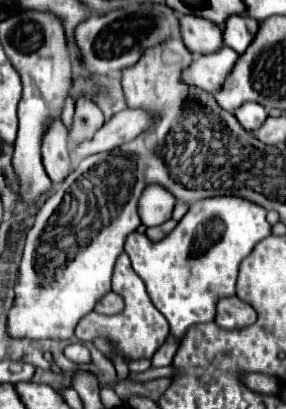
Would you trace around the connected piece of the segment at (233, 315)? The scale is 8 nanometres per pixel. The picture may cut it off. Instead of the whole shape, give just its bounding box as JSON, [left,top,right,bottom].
[215,298,257,330]

